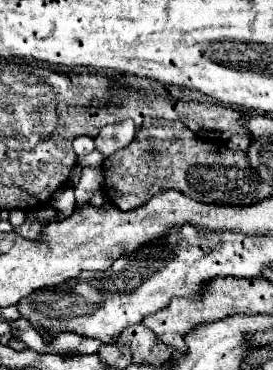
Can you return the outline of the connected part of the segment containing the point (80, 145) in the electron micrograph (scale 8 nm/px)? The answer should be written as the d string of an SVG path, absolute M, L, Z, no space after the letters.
M81 135L81 137L77 137L77 139L75 139L75 153L77 153L79 157L83 157L83 155L91 153L93 149L95 149L95 147L93 147L93 139L91 139L91 137Z

